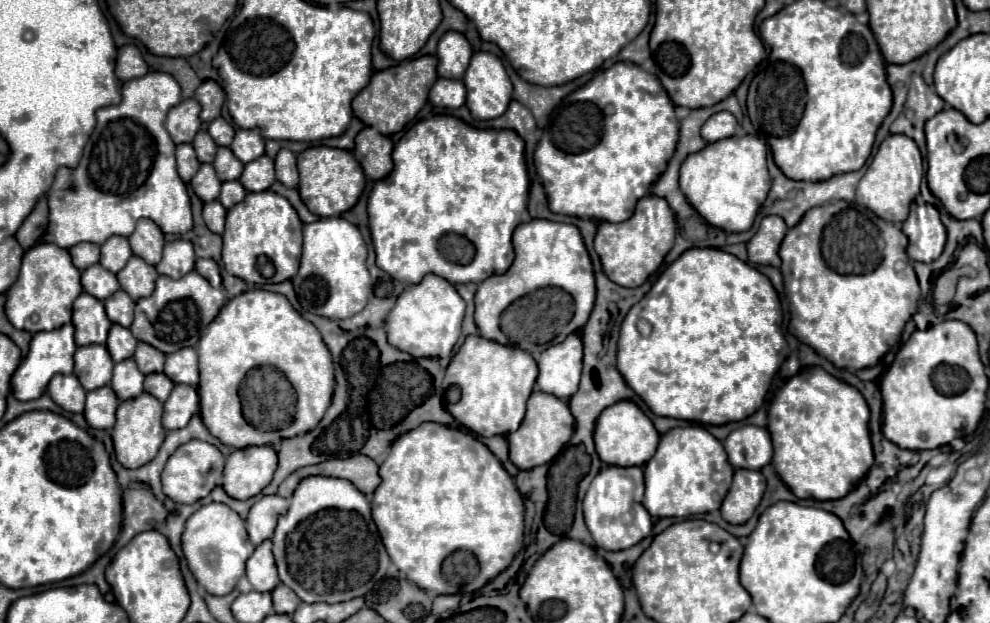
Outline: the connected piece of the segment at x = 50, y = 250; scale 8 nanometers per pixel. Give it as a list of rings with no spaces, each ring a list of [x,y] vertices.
[[[48,242],[36,244],[24,254],[20,276],[14,282],[14,286],[8,290],[8,300],[6,300],[8,320],[18,330],[28,330],[32,334],[60,328],[70,322],[72,302],[80,292],[82,292],[80,272],[78,268],[74,268],[68,250]]]

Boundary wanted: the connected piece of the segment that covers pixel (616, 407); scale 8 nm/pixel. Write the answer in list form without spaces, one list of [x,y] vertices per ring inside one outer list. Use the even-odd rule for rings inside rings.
[[[622,400],[612,404],[598,416],[598,424],[594,430],[594,442],[598,448],[598,456],[602,462],[612,466],[644,466],[658,448],[660,434],[656,432],[650,418],[630,400]]]

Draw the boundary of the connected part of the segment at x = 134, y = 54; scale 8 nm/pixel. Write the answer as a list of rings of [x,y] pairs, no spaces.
[[[122,46],[118,50],[118,62],[116,62],[116,76],[126,82],[138,76],[144,76],[148,72],[148,66],[136,46]]]

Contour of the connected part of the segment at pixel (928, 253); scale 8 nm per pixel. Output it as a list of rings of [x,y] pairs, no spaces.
[[[914,204],[902,232],[908,236],[908,256],[914,262],[932,262],[944,250],[946,228],[932,204]]]

